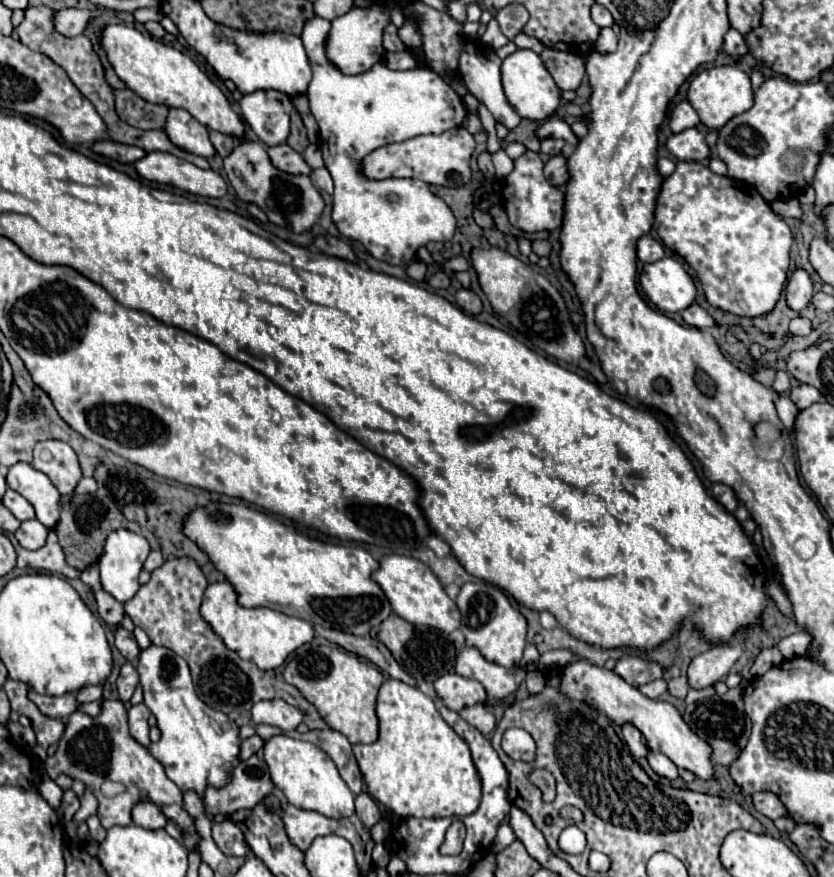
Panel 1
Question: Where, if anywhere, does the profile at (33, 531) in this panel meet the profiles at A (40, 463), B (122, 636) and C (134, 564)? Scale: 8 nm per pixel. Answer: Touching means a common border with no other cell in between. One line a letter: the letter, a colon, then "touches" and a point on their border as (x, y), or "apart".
A: apart
B: apart
C: apart

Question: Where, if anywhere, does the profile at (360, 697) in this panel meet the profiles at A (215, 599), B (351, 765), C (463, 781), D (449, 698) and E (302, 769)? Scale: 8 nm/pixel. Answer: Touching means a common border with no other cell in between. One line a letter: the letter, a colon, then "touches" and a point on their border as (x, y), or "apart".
A: touches (297, 648)
B: touches (341, 733)
C: touches (376, 718)
D: apart
E: apart

